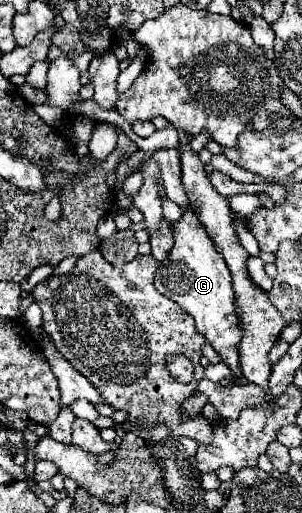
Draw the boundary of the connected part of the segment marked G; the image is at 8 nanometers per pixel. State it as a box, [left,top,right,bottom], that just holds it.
[155,211,241,377]

